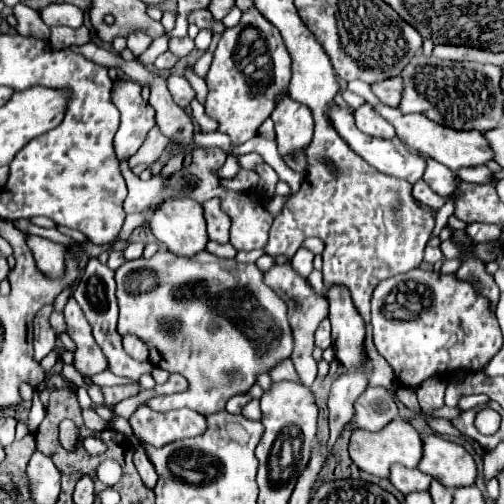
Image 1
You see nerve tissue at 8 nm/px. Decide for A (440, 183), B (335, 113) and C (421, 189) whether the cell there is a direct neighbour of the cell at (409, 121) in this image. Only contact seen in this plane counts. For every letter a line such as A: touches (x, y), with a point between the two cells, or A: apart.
A: touches (440, 163)
B: touches (406, 144)
C: apart

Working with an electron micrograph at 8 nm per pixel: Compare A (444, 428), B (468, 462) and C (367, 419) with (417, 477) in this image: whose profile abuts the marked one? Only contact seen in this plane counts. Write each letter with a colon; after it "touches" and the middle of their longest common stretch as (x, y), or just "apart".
A: apart
B: touches (425, 473)
C: apart

